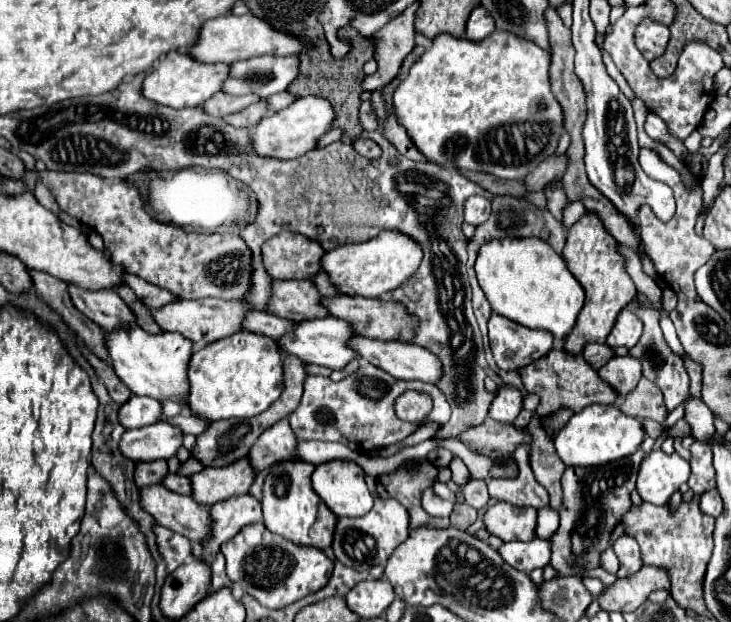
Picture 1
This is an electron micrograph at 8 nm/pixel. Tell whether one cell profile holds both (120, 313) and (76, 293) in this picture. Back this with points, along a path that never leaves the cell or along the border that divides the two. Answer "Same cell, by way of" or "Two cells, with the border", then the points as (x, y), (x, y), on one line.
Same cell, by way of (105, 303)

